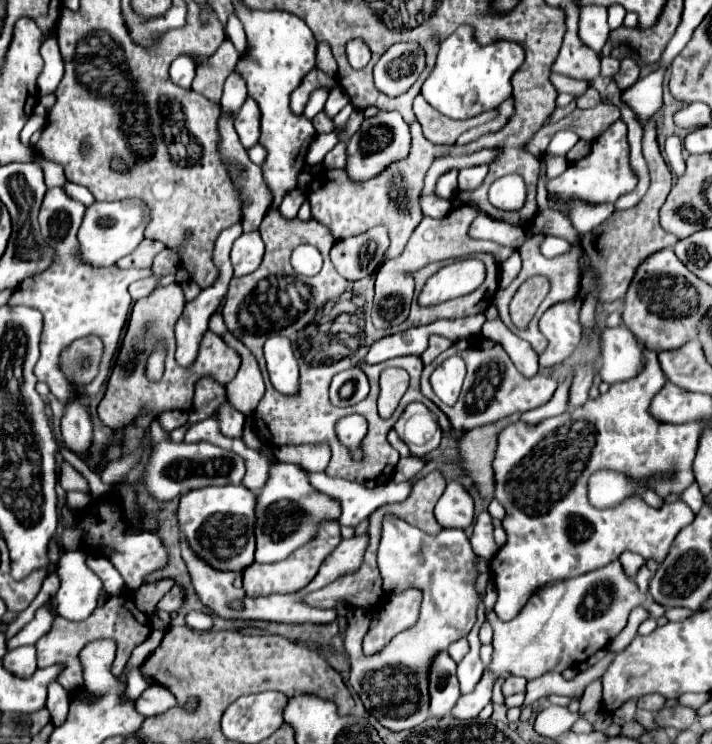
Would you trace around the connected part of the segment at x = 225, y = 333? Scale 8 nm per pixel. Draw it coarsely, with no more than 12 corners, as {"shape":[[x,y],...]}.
{"shape":[[220,314],[214,332],[242,358],[226,386],[228,402],[244,416],[264,396],[264,380],[252,352],[224,326]]}

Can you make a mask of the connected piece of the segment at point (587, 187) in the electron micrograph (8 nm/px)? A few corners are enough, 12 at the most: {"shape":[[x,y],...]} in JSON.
{"shape":[[622,120],[548,180],[548,198],[614,204],[636,188]]}

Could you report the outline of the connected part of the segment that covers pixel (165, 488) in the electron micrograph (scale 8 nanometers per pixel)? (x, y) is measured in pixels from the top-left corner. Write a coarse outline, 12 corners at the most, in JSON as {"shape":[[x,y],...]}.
{"shape":[[156,420],[142,482],[166,502],[242,484],[244,460],[208,442],[174,444]]}

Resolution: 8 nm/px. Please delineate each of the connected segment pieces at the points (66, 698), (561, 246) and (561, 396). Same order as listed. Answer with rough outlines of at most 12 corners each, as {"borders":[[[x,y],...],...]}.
{"borders":[[[56,681],[48,686],[46,708],[59,715],[59,726],[66,720],[70,696]],[[548,236],[542,246],[546,258],[570,252],[570,242]],[[572,376],[558,384],[546,404],[524,412],[520,420],[532,424],[568,410]]]}

